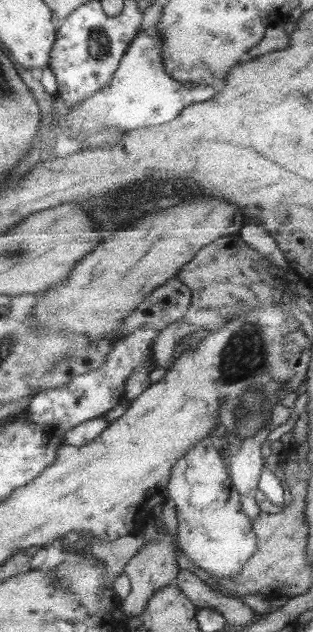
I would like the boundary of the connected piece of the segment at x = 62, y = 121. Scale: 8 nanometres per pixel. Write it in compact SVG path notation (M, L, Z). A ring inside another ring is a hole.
M154 25L137 34L126 56L122 58L120 67L113 75L113 80L104 89L74 107L65 107L63 97L58 93L53 94L55 103L53 130L56 133L61 130L70 137L80 133L96 133L108 128L128 132L162 123L168 124L168 121L176 120L186 106L210 101L217 94L218 89L214 86L184 84L166 73L162 47L161 31Z

